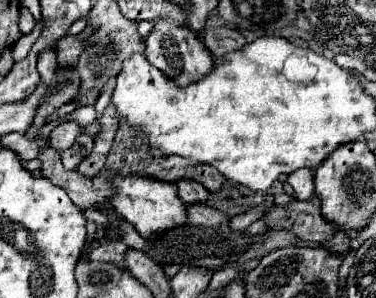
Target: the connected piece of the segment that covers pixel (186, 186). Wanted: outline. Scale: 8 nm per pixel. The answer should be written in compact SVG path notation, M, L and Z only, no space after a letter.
M180 180L176 186L178 186L180 198L182 198L182 202L186 206L204 204L204 202L210 200L210 192L204 186L200 186L198 182L194 182L194 180Z

